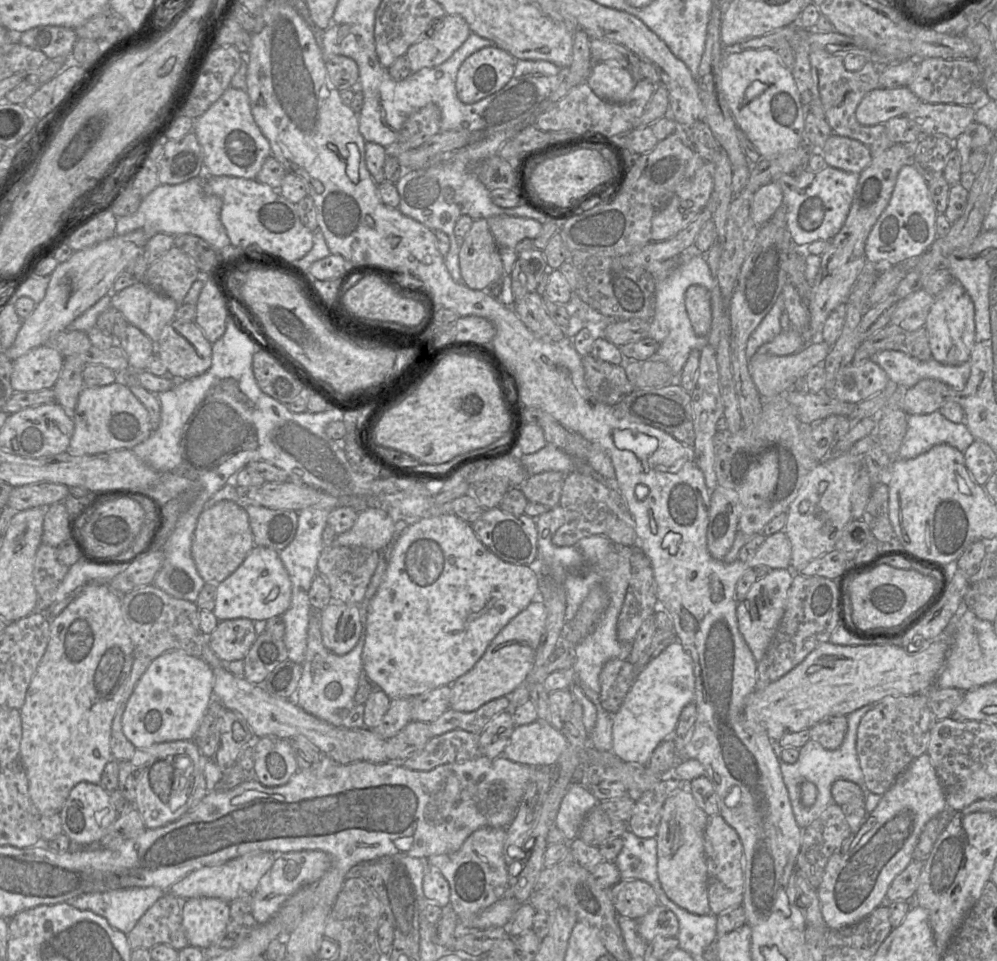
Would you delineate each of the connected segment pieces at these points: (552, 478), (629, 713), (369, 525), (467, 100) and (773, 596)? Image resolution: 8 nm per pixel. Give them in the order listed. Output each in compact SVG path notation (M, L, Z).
M554 471L530 475L520 485L520 490L528 501L550 509L559 505L565 476Z
M676 640L637 671L620 709L613 715L612 752L623 762L647 765L656 747L670 738L683 708L694 701L693 661Z
M367 507L359 511L351 529L336 536L332 545L360 546L371 550L384 549L393 538L395 516L379 507Z
M495 46L476 51L458 70L458 98L465 104L472 104L498 92L512 78L515 63L509 53Z
M790 568L772 569L766 576L757 579L745 598L738 602L738 629L756 662L761 661L764 657L784 615L788 590L793 582L793 578L794 572Z

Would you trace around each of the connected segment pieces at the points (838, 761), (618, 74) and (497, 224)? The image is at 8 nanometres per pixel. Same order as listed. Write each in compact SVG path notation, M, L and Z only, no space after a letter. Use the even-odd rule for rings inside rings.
M877 702L868 704L847 715L847 732L841 746L838 749L827 750L818 742L810 739L799 749L798 760L793 764L783 761L781 755L782 747L780 746L779 741L770 739L769 737L770 744L781 769L784 784L788 791L795 821L801 829L808 827L813 821L819 818L830 805L835 803L831 794L831 786L836 780L842 779L851 781L857 784L864 793L869 793L865 785L864 775L859 764L856 750L857 730L862 717L877 704ZM804 781L812 782L817 787L818 793L816 801L811 807L803 806L800 800L800 787Z
M605 62L593 63L585 82L599 98L611 103L622 103L636 84L626 69Z
M508 215L487 219L502 259L505 274L511 274L517 260L515 247L524 238L534 239L540 233L542 224L537 220Z

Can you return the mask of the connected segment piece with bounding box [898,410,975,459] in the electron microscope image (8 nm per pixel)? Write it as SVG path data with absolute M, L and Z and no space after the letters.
M939 410L908 415L907 431L898 458L915 458L939 444L948 444L964 453L974 440L965 423L951 422Z

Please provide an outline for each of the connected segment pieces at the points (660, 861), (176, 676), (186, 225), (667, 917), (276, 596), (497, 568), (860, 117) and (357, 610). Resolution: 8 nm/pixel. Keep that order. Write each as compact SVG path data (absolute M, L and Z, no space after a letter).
M688 789L675 791L664 802L657 835L657 873L667 897L686 911L711 913L707 893L704 833L708 815L697 805Z
M183 650L168 651L155 658L137 682L123 713L123 732L136 748L193 740L213 699L213 668Z
M205 171L204 175L198 175L180 184L160 184L146 197L142 198L137 212L129 216L121 216L116 219L116 235L125 235L135 230L141 229L151 236L158 232L178 236L181 234L192 234L205 240L214 250L221 250L230 245L230 239L220 220L222 200L214 194L206 192L206 179L208 176Z
M659 903L637 919L637 932L647 943L657 936L676 937L678 930L679 924L676 915Z
M254 546L238 569L216 586L213 609L219 621L247 618L252 621L281 616L291 603L292 584L279 552L268 547Z
M453 513L411 522L397 539L384 579L368 607L366 637L362 652L363 674L375 688L382 690L391 700L411 698L442 686L451 685L474 667L495 636L532 602L542 602L539 595L539 573L535 566L515 565L501 560L485 547L470 524Z
M908 87L877 88L863 97L856 109L856 119L864 126L884 124L891 118L906 116L920 102L922 101Z
M331 601L319 612L324 646L336 655L349 653L361 632L361 606Z

